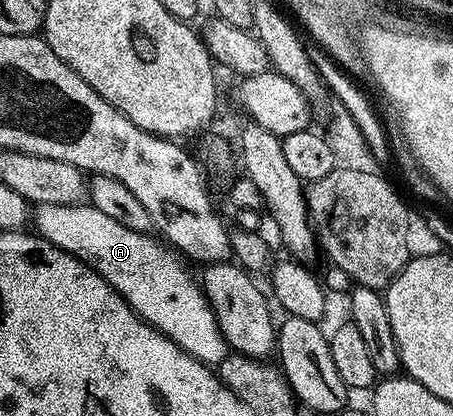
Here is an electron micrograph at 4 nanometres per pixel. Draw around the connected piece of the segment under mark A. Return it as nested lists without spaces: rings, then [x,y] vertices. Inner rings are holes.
[[[87,202],[69,206],[38,205],[33,212],[33,224],[34,220],[38,235],[97,270],[145,323],[152,324],[181,346],[181,350],[208,366],[218,366],[229,355],[227,340],[217,326],[200,281],[191,277],[190,270],[182,264],[184,261],[166,243],[158,244],[154,235],[113,222],[109,214],[101,214],[101,210]]]

